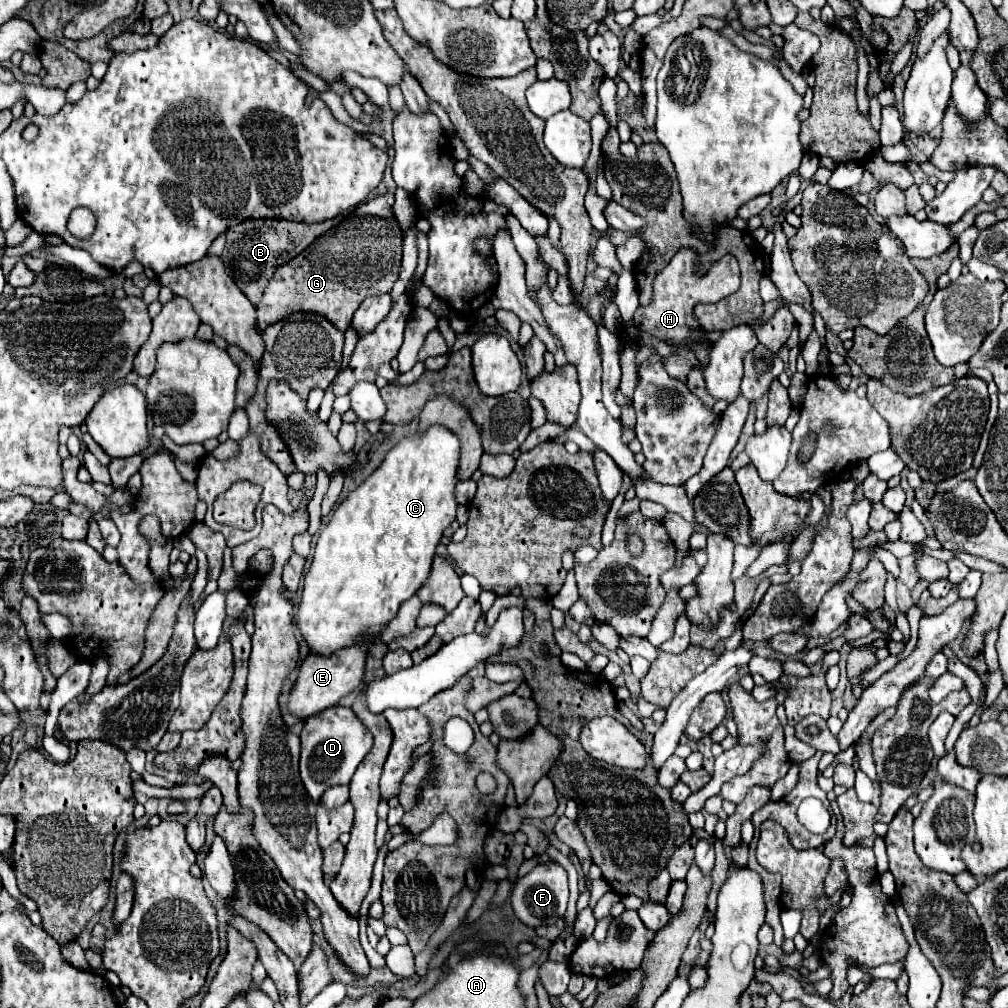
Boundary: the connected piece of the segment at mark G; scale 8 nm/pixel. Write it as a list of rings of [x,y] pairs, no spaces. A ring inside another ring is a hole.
[[[394,194],[376,196],[358,204],[350,216],[310,244],[306,252],[276,268],[256,306],[260,330],[302,310],[322,318],[326,316],[328,322],[344,332],[364,298],[388,294],[398,280],[402,264],[402,230],[392,206]]]

